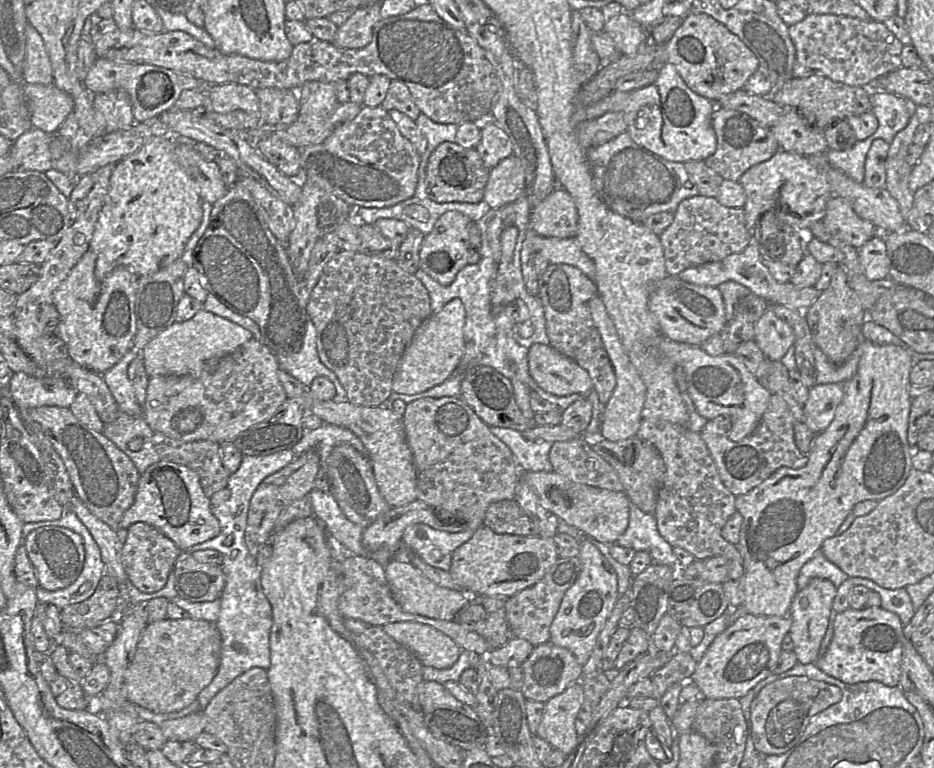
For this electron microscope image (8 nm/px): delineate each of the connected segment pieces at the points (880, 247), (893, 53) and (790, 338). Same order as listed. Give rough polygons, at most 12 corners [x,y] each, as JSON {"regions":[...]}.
{"regions":[[[883,234],[858,249],[864,276],[889,277],[890,261]],[[808,12],[794,78],[863,87],[902,67],[884,23]],[[768,308],[754,341],[766,359],[780,361],[796,338]]]}

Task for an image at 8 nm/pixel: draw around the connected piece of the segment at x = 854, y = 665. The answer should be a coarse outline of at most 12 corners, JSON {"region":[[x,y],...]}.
{"region":[[882,607],[836,614],[815,664],[899,686],[904,626]]}

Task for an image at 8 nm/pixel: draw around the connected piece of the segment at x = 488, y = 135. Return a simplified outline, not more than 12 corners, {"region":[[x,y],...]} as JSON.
{"region":[[484,121],[476,151],[491,169],[513,154],[507,133]]}

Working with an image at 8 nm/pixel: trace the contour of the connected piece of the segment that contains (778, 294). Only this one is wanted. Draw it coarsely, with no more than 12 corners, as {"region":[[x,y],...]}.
{"region":[[763,243],[687,268],[677,277],[718,287],[734,281],[770,304],[802,312],[821,290],[777,282]]}

